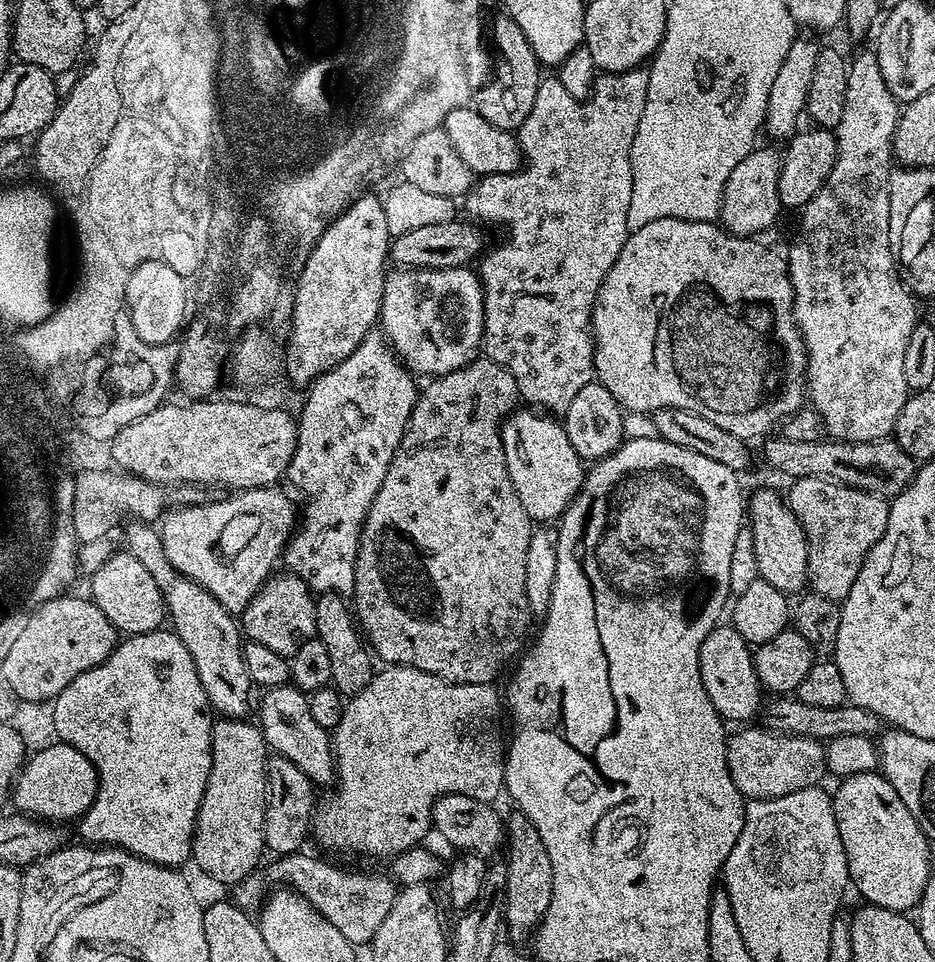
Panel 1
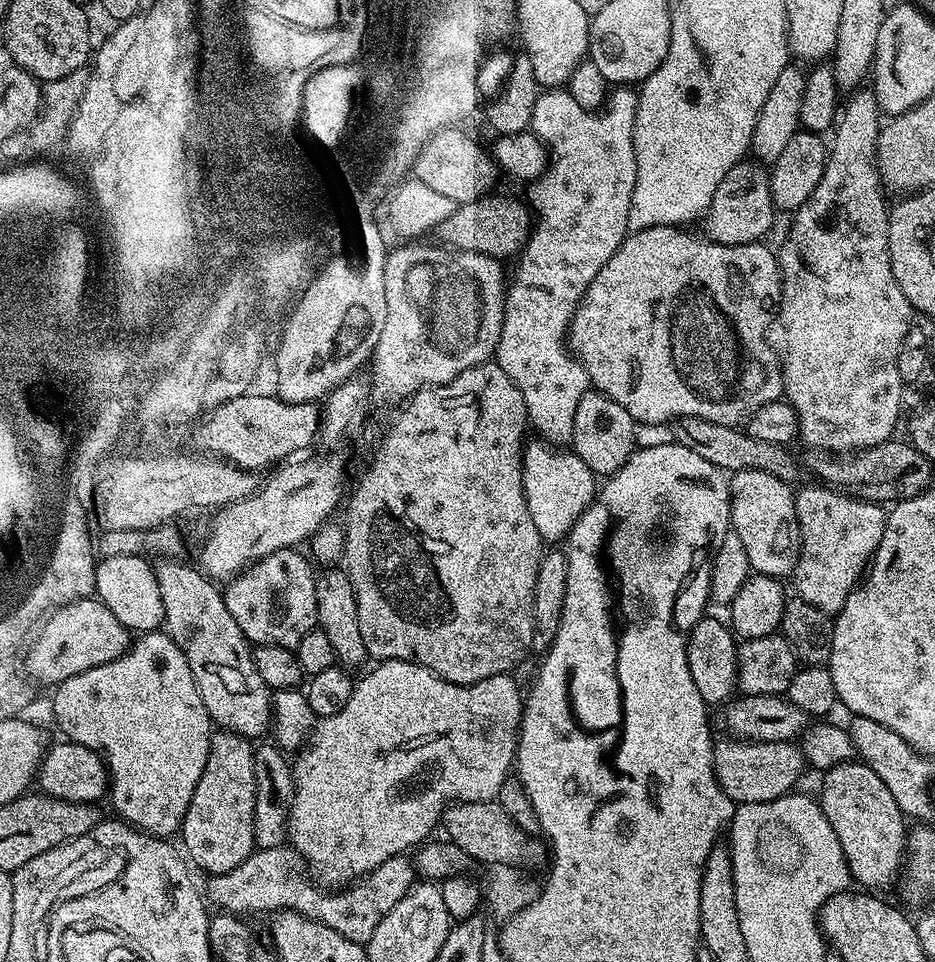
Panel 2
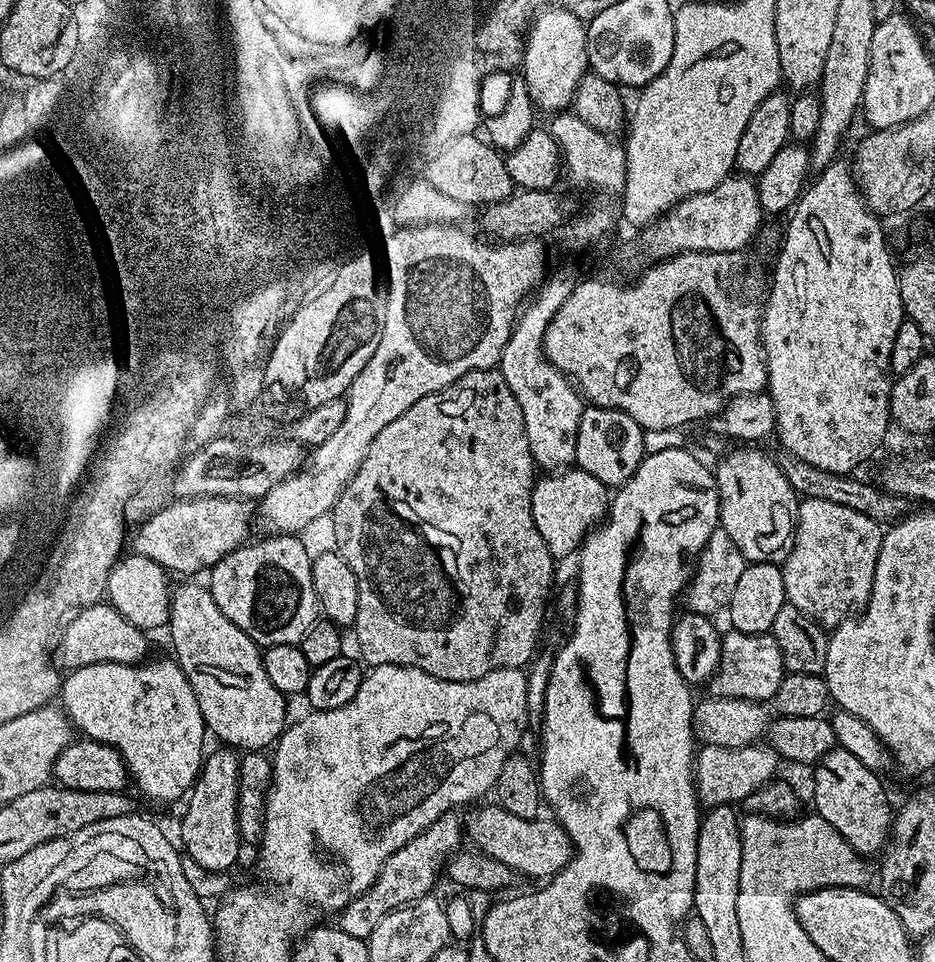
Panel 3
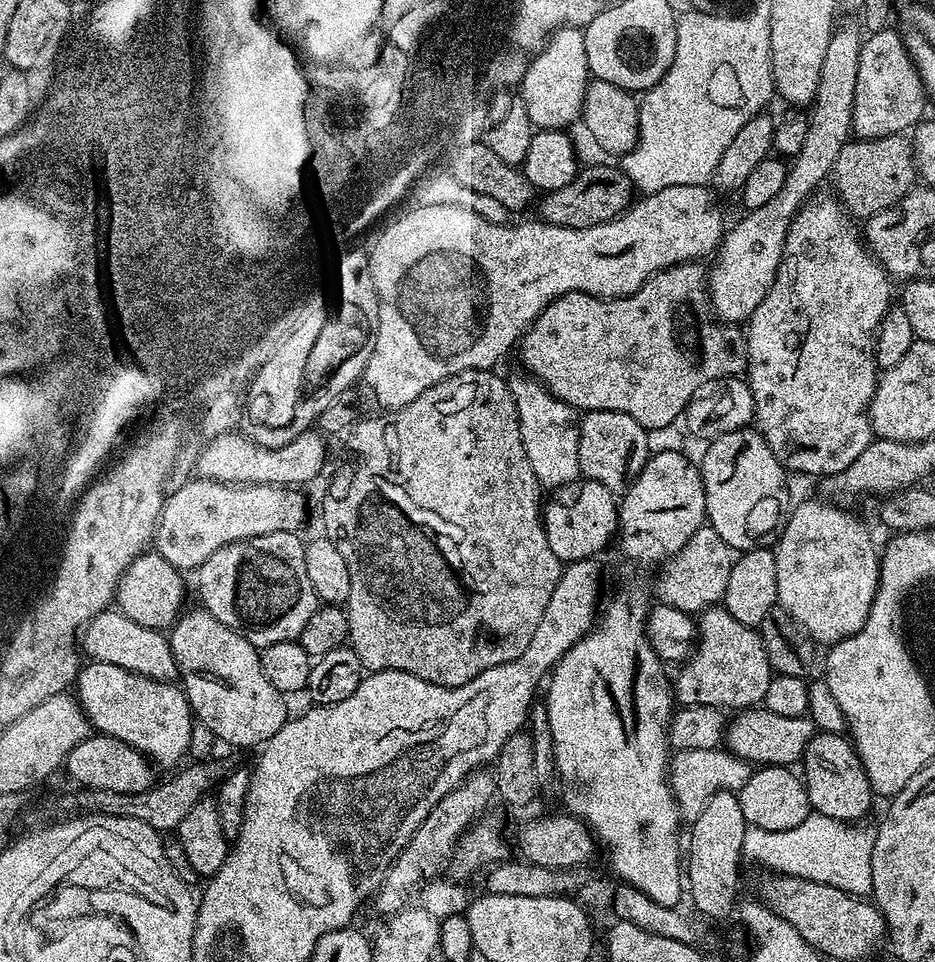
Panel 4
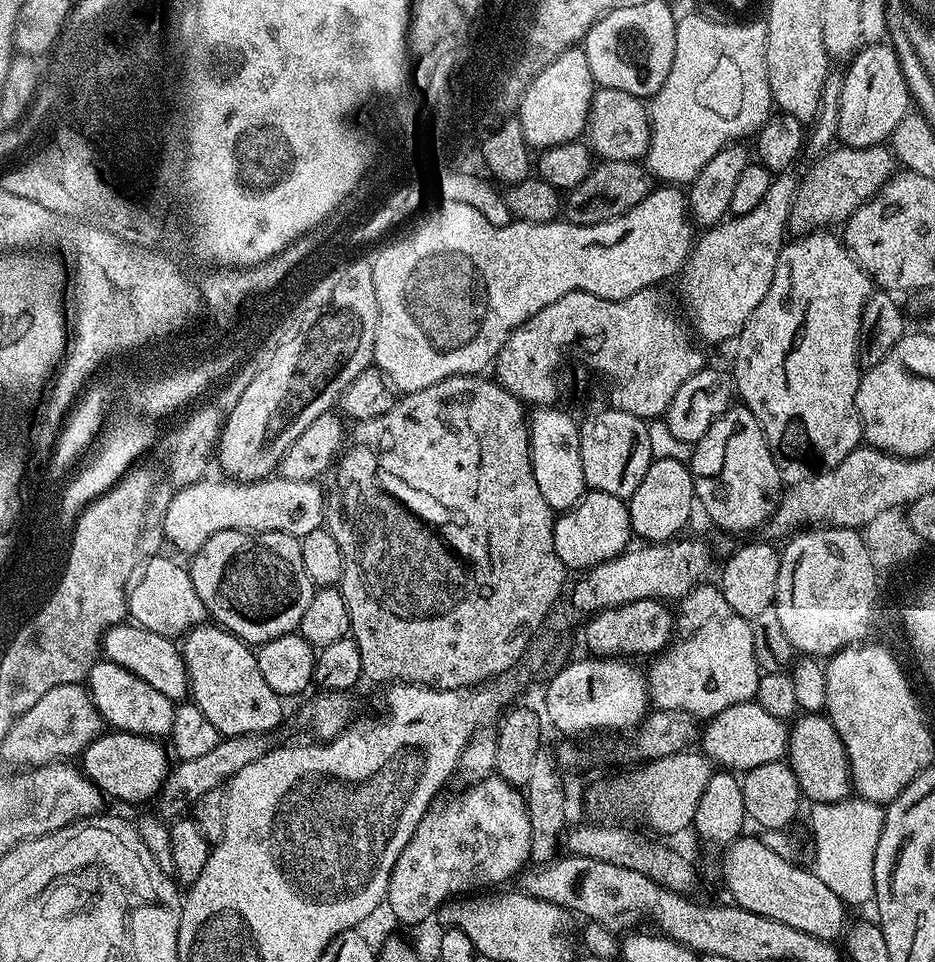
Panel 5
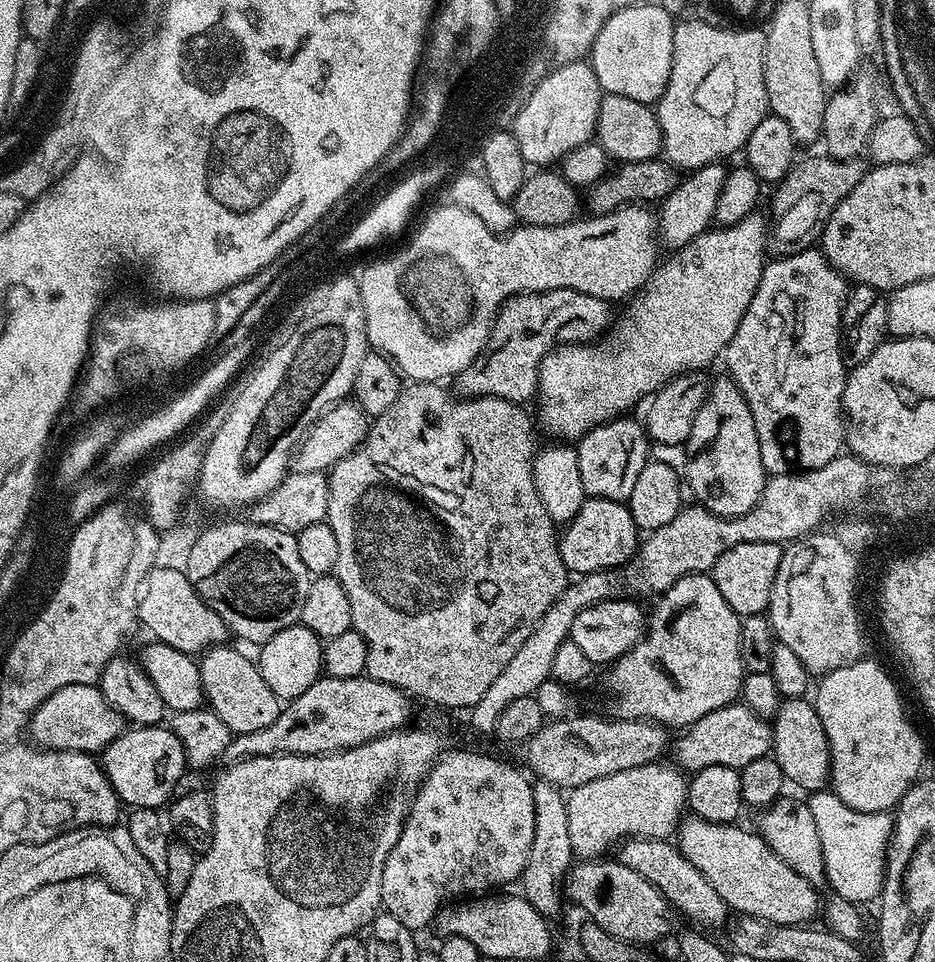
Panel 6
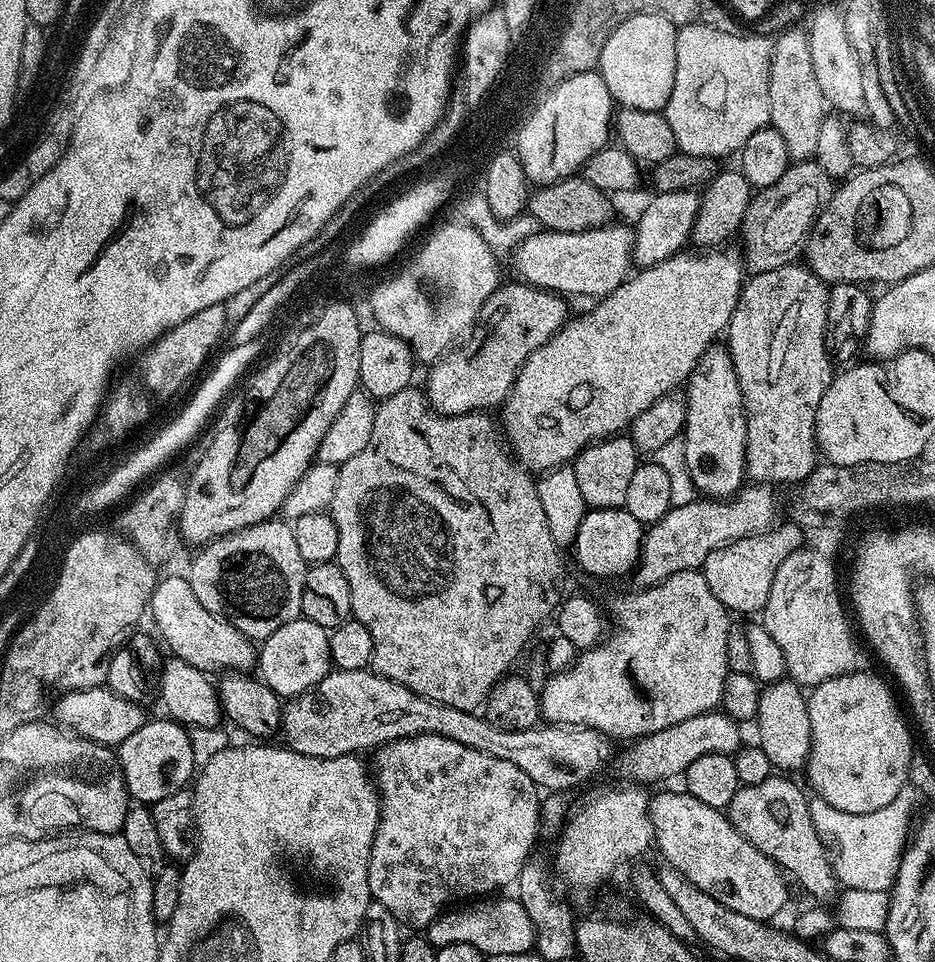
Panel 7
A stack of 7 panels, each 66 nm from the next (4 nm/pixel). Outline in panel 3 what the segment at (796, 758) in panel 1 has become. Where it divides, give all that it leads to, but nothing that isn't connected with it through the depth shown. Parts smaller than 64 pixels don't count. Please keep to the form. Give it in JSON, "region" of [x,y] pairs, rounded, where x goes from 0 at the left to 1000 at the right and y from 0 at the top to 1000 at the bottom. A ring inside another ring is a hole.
{"region":[[[812,772],[799,773],[796,778],[752,774],[742,787],[744,825],[753,838],[790,837],[807,822],[830,811],[830,797],[835,797],[835,794],[836,791],[827,778]]]}

